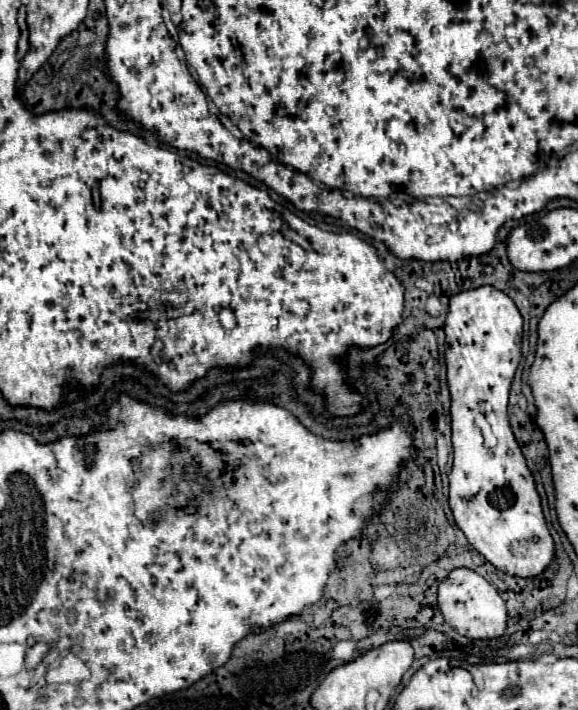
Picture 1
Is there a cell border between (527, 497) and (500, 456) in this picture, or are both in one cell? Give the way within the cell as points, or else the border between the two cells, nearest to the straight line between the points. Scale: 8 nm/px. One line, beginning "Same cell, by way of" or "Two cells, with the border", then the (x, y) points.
Same cell, by way of (511, 469)

